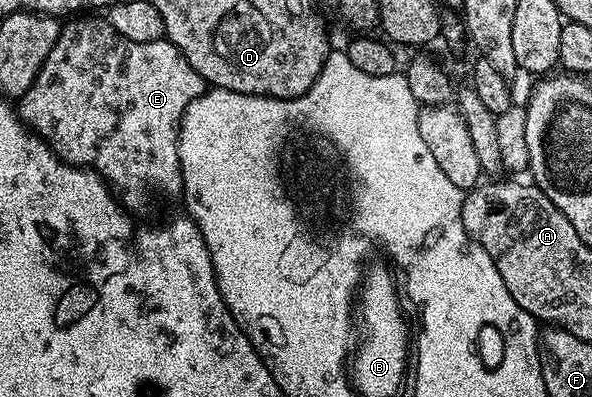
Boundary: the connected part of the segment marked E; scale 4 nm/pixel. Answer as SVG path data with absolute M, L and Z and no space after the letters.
M90 17L71 18L67 22L71 23L67 27L65 24L59 30L56 45L52 45L52 53L48 53L48 57L42 63L40 73L36 73L36 81L32 81L28 93L24 93L21 99L17 100L18 118L39 139L46 142L50 146L50 150L55 151L63 163L71 163L74 167L89 167L97 171L112 188L115 196L127 208L134 209L133 207L144 206L150 199L150 191L159 191L162 195L181 196L182 170L180 169L180 159L178 157L178 129L182 125L182 118L188 109L188 105L196 97L200 97L203 91L207 90L206 80L200 77L200 73L196 73L196 69L192 65L188 65L188 61L180 53L180 49L176 49L176 45L172 45L169 39L163 37L156 41L128 41L128 37L120 37L120 33L116 33L116 29L112 29L112 25L106 18L86 18Z

